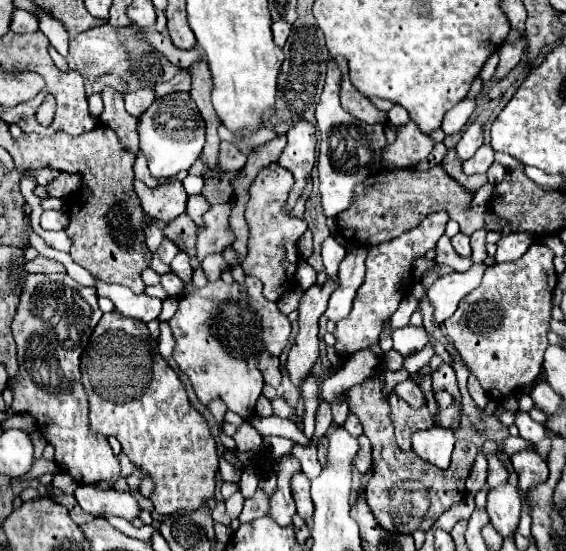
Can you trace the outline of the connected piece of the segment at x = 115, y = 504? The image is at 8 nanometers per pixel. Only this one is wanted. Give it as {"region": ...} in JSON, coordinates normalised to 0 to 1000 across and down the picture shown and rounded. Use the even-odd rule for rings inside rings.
{"region":[[[141,880],[131,891],[131,902],[138,917],[152,931],[170,931],[170,935],[212,935],[226,946],[240,942],[247,920],[233,895],[216,895],[216,891],[173,891],[163,880]]]}

